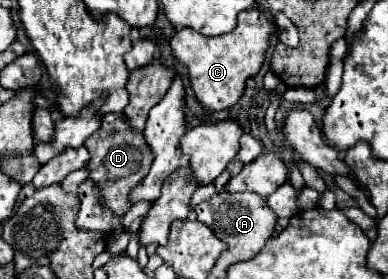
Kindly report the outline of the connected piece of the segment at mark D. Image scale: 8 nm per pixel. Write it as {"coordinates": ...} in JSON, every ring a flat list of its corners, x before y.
{"coordinates":[[104,113,100,129,86,139,84,147,90,153,90,161,86,165,86,169,90,171,88,179,102,193,102,205,112,209,114,215,122,217,128,211,128,191,140,179,144,179,152,165,152,153,144,143,144,135,128,131,128,123,124,123,124,113]]}

